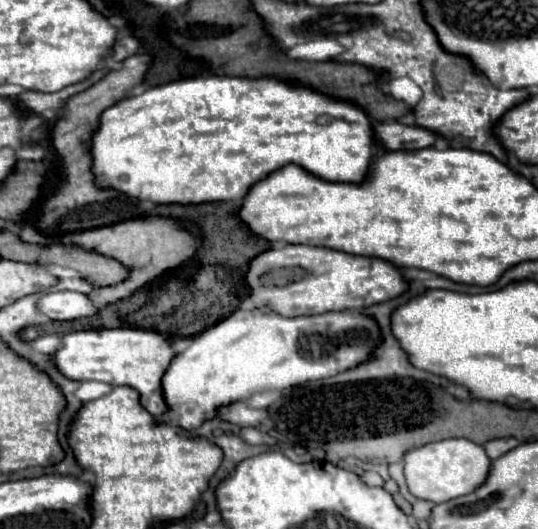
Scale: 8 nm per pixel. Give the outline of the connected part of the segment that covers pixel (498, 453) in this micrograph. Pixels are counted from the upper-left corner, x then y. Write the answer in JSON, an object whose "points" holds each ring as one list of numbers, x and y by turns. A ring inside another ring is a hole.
{"points":[[510,437,510,439,494,439,494,441,488,441,484,447,486,447,488,457,494,461,494,459,502,457,504,453,508,453,510,449,514,449,518,445,520,445,520,441,514,439,514,437]]}

